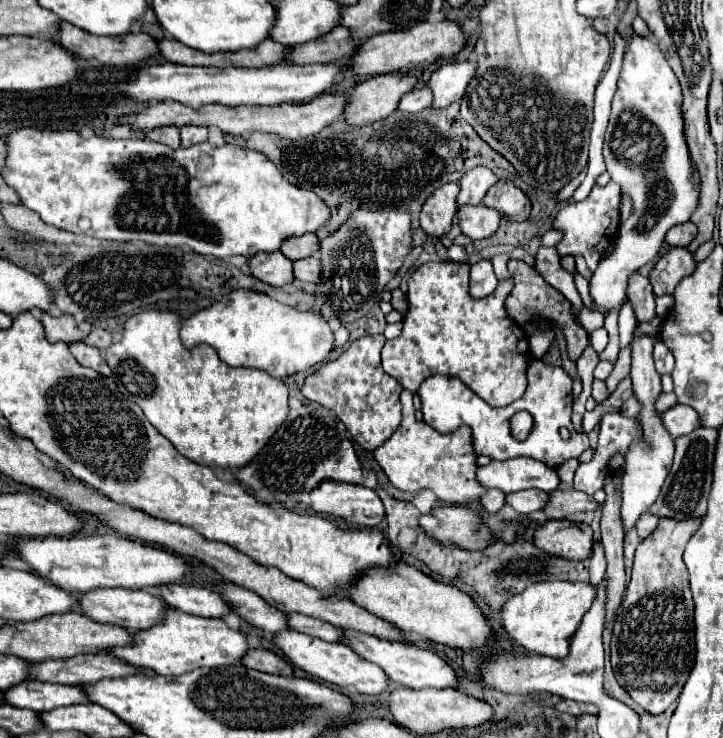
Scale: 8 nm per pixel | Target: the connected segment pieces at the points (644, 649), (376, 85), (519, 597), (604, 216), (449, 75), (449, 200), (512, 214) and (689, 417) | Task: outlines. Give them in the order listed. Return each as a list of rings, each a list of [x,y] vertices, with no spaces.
[[[660,518],[658,528],[648,538],[644,538],[644,542],[636,548],[632,580],[626,588],[626,596],[622,602],[624,614],[616,614],[614,620],[610,644],[610,662],[614,676],[618,684],[632,696],[632,700],[638,702],[648,714],[666,712],[666,708],[680,696],[682,686],[688,680],[688,674],[694,666],[694,602],[688,582],[688,570],[686,564],[682,562],[682,552],[688,540],[698,530],[698,526],[700,520],[678,522],[672,518]]]
[[[400,72],[378,74],[360,82],[344,110],[344,118],[352,126],[362,126],[386,118],[398,108],[398,102],[408,90],[416,86],[416,76],[406,76]]]
[[[536,582],[502,604],[502,628],[510,640],[528,652],[566,656],[572,634],[576,632],[584,612],[590,608],[594,596],[596,588],[586,582]]]
[[[608,182],[606,186],[594,186],[586,200],[562,206],[558,216],[554,218],[554,228],[564,230],[564,238],[556,246],[560,256],[582,254],[588,268],[594,270],[602,260],[604,250],[610,246],[614,232],[618,230],[620,224],[618,206],[620,206],[620,186],[616,186],[616,182]]]
[[[452,62],[438,68],[428,82],[428,88],[434,94],[432,108],[446,108],[448,104],[458,102],[464,96],[466,86],[474,78],[474,74],[474,62]]]
[[[444,184],[424,202],[420,212],[420,226],[428,236],[440,238],[450,232],[452,218],[456,214],[458,190],[458,184]]]
[[[498,180],[484,196],[484,206],[494,208],[506,220],[522,222],[530,216],[530,200],[510,180]]]
[[[676,404],[674,408],[670,408],[668,412],[664,412],[660,416],[662,416],[666,430],[670,430],[670,434],[674,438],[700,428],[700,420],[698,420],[696,410],[690,406],[684,406],[684,404]]]

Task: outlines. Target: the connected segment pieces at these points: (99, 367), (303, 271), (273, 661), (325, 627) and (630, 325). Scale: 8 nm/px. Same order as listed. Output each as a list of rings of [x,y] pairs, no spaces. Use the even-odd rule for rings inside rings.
[[[76,342],[76,344],[70,346],[70,352],[72,352],[72,356],[76,356],[76,360],[82,366],[92,368],[92,370],[96,370],[102,376],[110,376],[112,374],[112,370],[104,362],[104,356],[102,356],[100,350],[96,350],[92,346],[86,346],[84,342]]]
[[[308,256],[294,262],[294,278],[302,282],[320,282],[320,258]]]
[[[248,650],[248,654],[244,654],[242,664],[246,668],[252,670],[260,670],[260,672],[268,672],[268,674],[280,674],[280,676],[292,676],[292,666],[288,662],[284,662],[278,654],[270,652],[270,650]]]
[[[296,612],[286,614],[286,618],[288,618],[288,628],[290,630],[310,634],[310,636],[322,638],[326,642],[340,642],[342,640],[342,630],[328,624],[328,622],[322,622],[322,620],[304,616],[304,614],[296,614]]]
[[[626,302],[620,310],[620,316],[618,316],[618,326],[620,326],[620,346],[628,346],[628,342],[632,340],[632,334],[634,334],[634,328],[636,328],[636,316],[632,312],[632,306],[630,302]]]

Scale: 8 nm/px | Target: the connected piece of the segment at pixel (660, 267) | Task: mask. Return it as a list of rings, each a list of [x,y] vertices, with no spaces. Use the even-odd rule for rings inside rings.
[[[670,248],[648,274],[654,296],[674,294],[678,282],[690,276],[694,270],[696,270],[694,256],[686,248]]]

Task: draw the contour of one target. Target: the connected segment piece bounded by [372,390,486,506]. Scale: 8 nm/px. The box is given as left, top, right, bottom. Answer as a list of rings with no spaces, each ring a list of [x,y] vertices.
[[[404,390],[402,424],[382,446],[376,448],[376,452],[372,452],[374,460],[380,464],[392,486],[402,492],[416,494],[418,490],[428,488],[438,496],[438,500],[452,506],[476,502],[480,494],[486,490],[476,482],[474,476],[478,466],[476,466],[476,454],[472,448],[472,434],[468,426],[460,426],[452,434],[434,432],[428,424],[418,422],[414,418],[412,398],[414,394]]]

